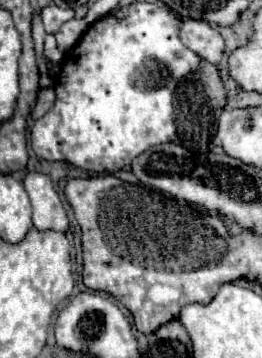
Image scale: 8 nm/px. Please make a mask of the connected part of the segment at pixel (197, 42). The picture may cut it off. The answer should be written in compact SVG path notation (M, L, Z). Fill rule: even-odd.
M186 18L180 24L180 40L194 50L198 56L206 58L212 64L218 64L224 54L224 40L218 30L210 28L204 20Z

